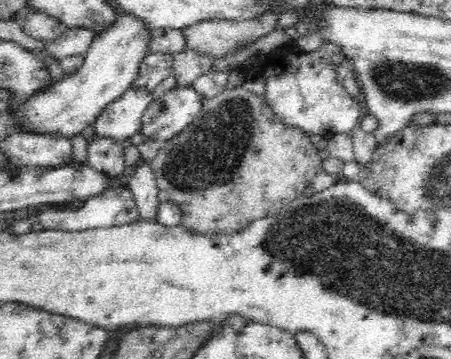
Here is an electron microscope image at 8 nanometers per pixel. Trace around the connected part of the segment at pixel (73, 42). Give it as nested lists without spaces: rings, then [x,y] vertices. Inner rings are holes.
[[[68,27],[63,34],[47,43],[45,52],[49,52],[51,58],[56,58],[59,61],[73,54],[84,54],[95,36],[95,32],[91,29]]]

